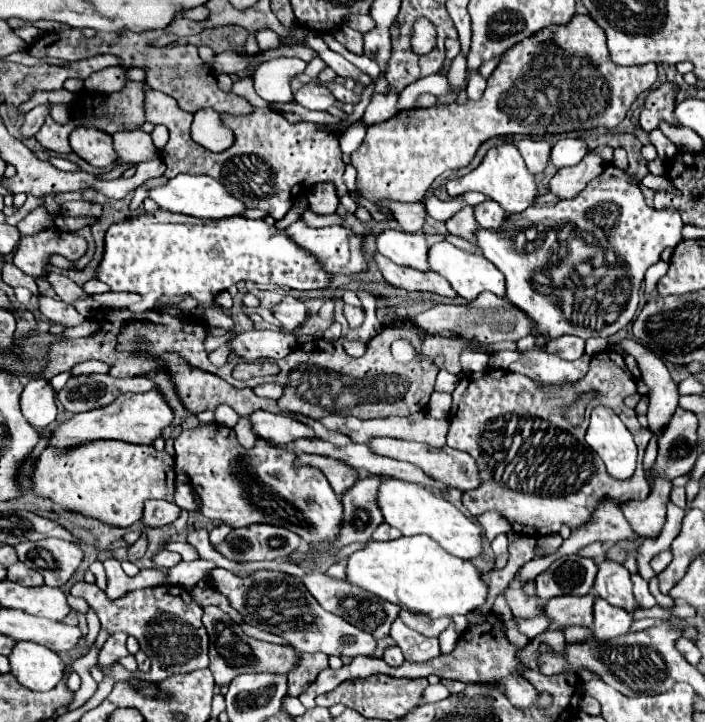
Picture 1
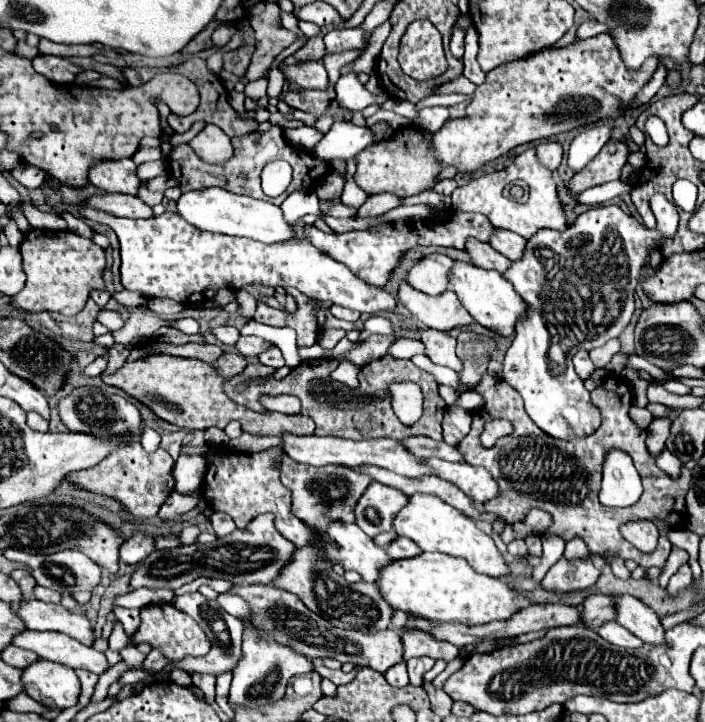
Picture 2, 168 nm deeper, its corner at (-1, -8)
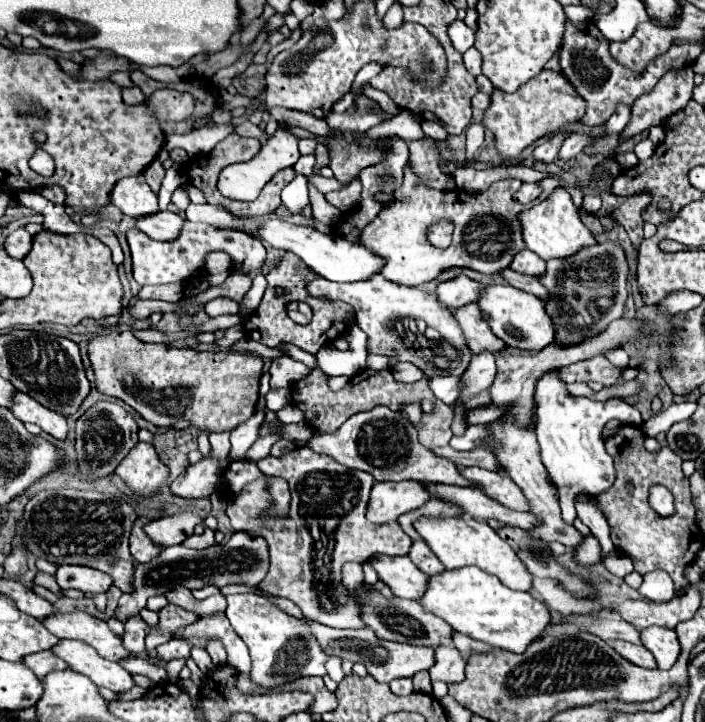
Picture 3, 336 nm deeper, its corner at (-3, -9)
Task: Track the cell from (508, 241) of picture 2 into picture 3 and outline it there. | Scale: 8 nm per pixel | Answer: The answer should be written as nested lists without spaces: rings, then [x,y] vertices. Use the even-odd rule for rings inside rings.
[[[522,250],[514,256],[514,262],[510,266],[514,272],[520,272],[520,274],[528,274],[528,276],[542,276],[544,274],[544,268],[546,268],[546,262],[536,256],[534,252],[530,250]]]

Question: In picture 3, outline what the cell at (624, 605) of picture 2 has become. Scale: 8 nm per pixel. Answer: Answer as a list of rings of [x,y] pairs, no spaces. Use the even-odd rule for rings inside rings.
[[[650,626],[642,630],[642,644],[654,654],[658,668],[666,670],[672,668],[672,664],[680,656],[680,644],[676,640],[676,632],[660,626]]]

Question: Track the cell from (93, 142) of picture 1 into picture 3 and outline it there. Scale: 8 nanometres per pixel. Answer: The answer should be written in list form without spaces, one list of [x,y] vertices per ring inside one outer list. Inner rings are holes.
[[[142,174],[120,180],[110,194],[110,202],[118,206],[126,216],[132,216],[132,218],[150,216],[150,214],[160,212],[158,198],[150,190]]]

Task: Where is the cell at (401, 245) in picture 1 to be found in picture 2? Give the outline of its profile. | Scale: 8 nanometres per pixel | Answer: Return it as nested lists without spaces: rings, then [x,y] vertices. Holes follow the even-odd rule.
[[[432,253],[426,255],[418,261],[414,261],[414,265],[410,267],[406,281],[426,293],[426,295],[440,295],[442,291],[448,289],[448,271],[452,267],[452,259],[440,253]]]

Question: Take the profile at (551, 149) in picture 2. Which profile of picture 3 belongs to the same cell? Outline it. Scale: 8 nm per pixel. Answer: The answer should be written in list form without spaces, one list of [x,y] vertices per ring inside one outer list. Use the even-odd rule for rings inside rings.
[[[570,134],[562,148],[560,148],[560,158],[562,160],[570,160],[572,156],[580,154],[588,144],[592,144],[596,140],[596,136],[588,136],[588,134]]]

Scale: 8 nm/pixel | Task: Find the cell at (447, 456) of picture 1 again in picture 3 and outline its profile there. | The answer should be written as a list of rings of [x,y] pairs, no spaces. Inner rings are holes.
[[[464,468],[462,476],[468,480],[476,482],[476,488],[486,492],[490,498],[498,500],[500,504],[520,510],[520,512],[530,512],[528,508],[528,498],[520,490],[520,486],[504,472],[490,472],[482,468]]]

